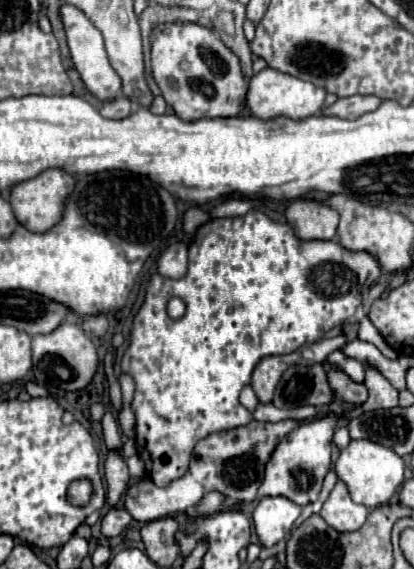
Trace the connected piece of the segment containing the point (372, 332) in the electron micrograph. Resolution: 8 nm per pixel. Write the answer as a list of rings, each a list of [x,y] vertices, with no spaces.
[[[365,316],[365,318],[361,320],[361,324],[359,324],[357,338],[359,338],[359,340],[367,340],[367,342],[375,344],[375,346],[383,352],[383,356],[387,356],[387,358],[397,358],[397,352],[393,352],[393,348],[389,348],[389,346],[385,344],[383,336],[377,332],[377,328],[371,324],[371,320],[369,320],[367,316]]]

